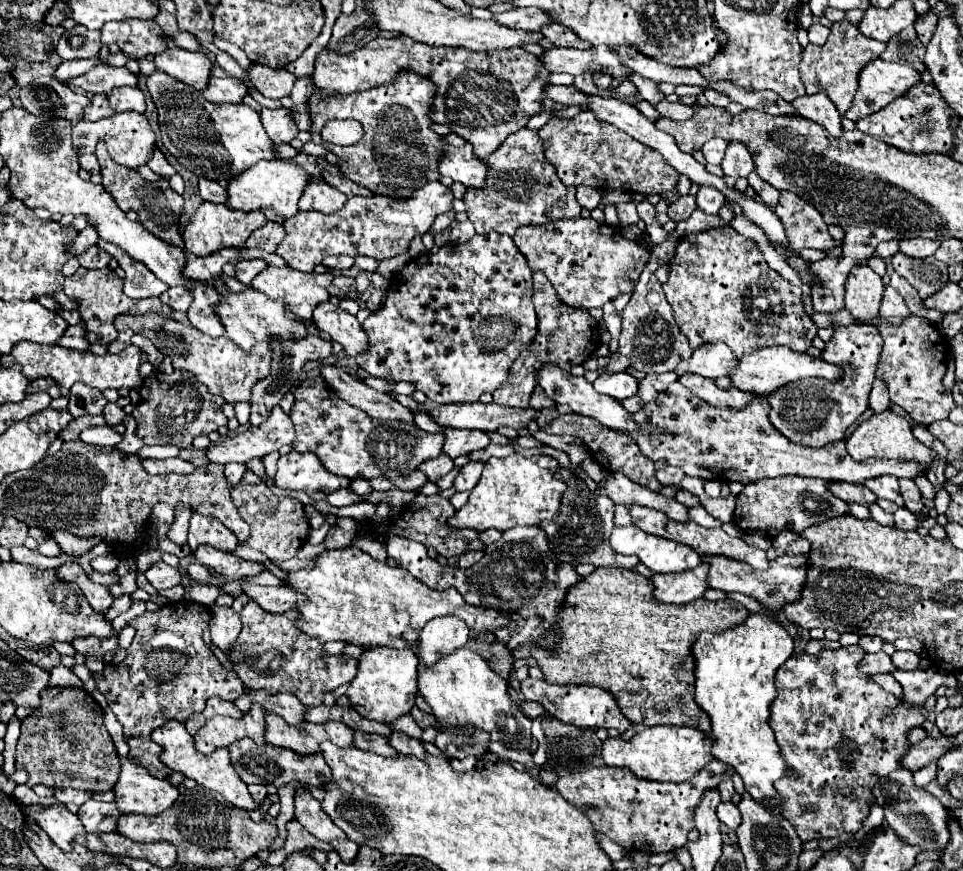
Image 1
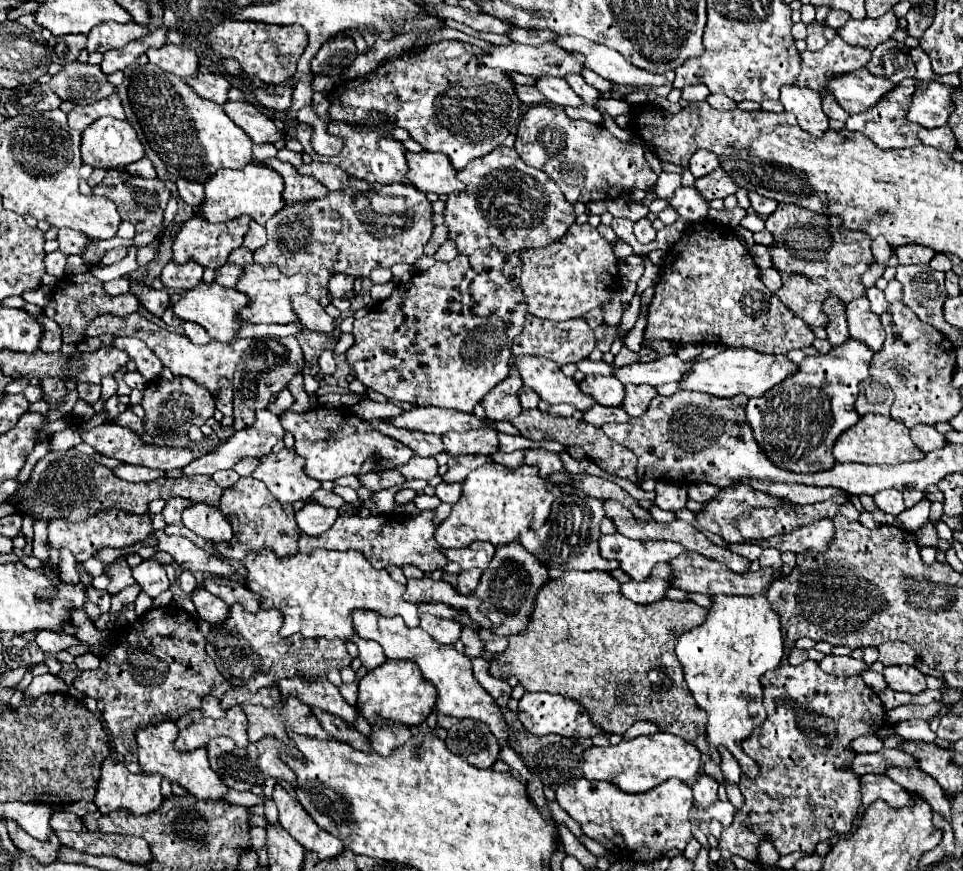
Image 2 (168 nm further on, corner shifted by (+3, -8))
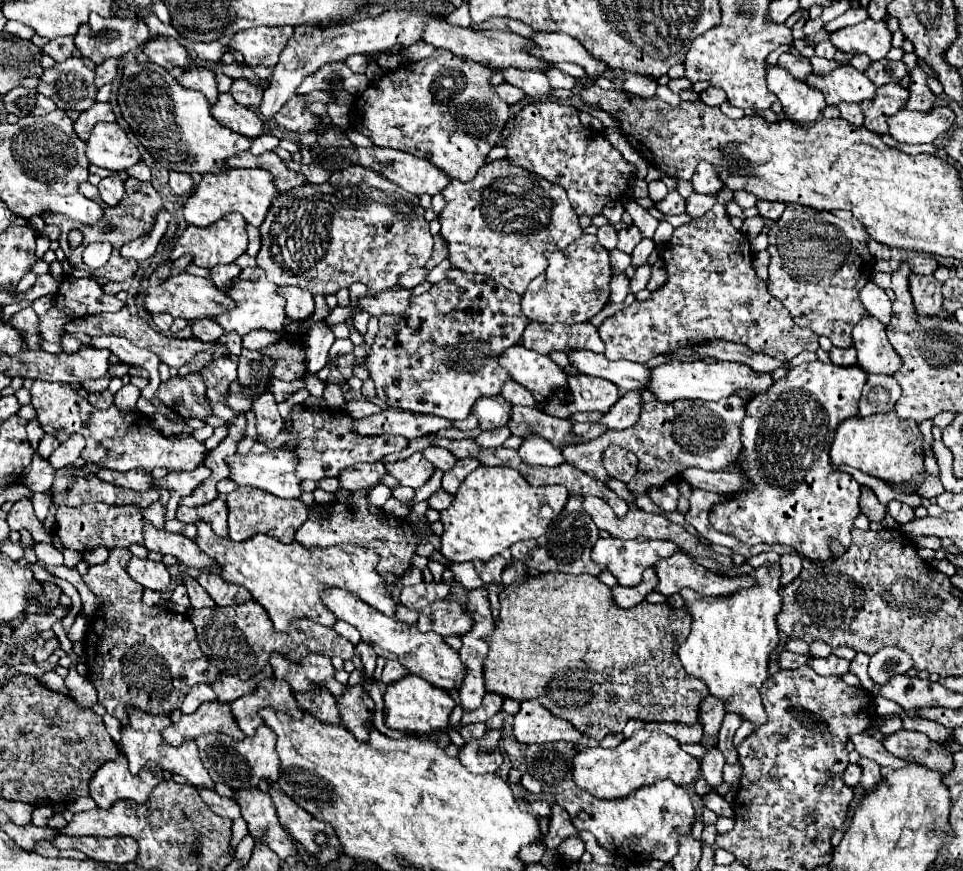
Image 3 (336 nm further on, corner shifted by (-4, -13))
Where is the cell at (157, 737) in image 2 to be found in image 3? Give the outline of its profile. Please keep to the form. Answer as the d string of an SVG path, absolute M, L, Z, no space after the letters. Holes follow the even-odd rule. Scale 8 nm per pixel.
M127 707L127 715L129 715L129 723L121 727L121 751L127 757L129 771L133 775L137 775L147 761L153 761L163 771L183 775L187 779L187 783L193 785L193 787L213 789L213 779L205 771L205 767L203 767L203 763L199 759L197 745L193 741L185 741L183 745L173 747L165 739L161 739L161 729L169 727L169 723L171 723L171 719L167 715L151 715L147 711L141 711L141 709L135 709L135 707Z

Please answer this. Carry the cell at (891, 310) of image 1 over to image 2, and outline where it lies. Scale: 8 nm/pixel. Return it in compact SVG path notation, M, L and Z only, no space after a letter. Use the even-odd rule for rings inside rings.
M876 286L868 288L868 290L866 290L866 296L868 296L868 300L870 300L870 308L872 308L874 314L882 316L882 314L888 310L888 302L886 302L886 298L884 298L884 292L878 290Z

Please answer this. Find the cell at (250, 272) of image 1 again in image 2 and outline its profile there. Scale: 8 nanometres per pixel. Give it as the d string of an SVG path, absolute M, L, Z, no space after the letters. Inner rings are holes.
M224 264L216 270L216 282L220 286L226 286L226 288L236 288L238 280L242 278L242 268L236 266L236 264Z

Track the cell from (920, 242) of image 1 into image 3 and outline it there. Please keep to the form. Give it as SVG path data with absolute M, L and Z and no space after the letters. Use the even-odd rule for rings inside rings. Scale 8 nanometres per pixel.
M917 255L917 257L911 257L909 259L909 267L911 267L911 273L921 273L921 275L931 275L939 263L935 257L923 257L923 255Z

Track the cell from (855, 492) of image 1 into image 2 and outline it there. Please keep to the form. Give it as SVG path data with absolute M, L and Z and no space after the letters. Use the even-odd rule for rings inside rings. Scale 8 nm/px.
M740 480L740 482L750 482L750 486L766 490L766 494L786 498L792 504L816 504L834 496L848 496L844 490L838 488L818 488L818 486L784 484L784 482L754 482L754 480Z

